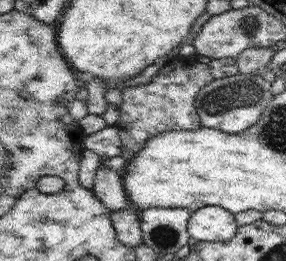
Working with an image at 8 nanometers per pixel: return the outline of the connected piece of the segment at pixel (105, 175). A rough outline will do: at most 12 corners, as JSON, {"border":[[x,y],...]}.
{"border":[[97,168],[92,191],[111,212],[129,205],[121,172]]}

